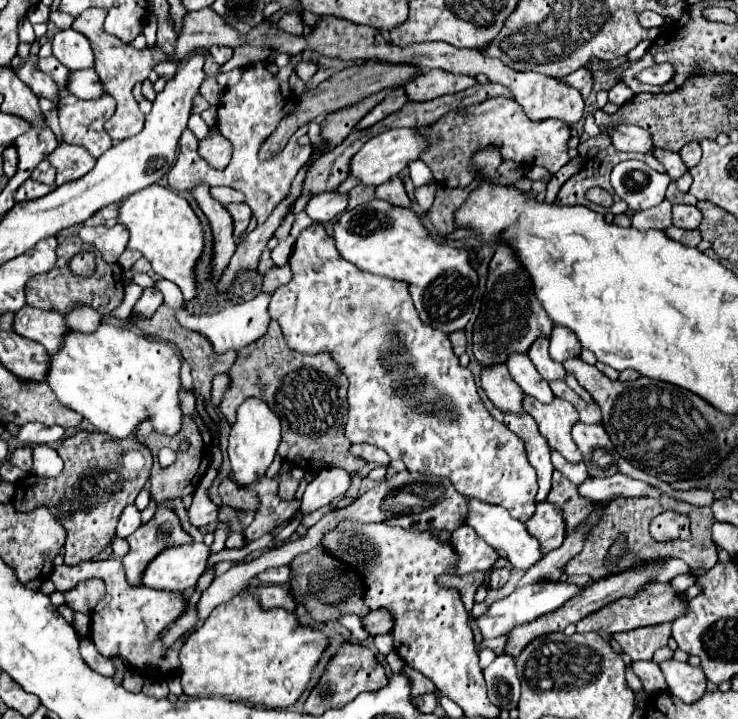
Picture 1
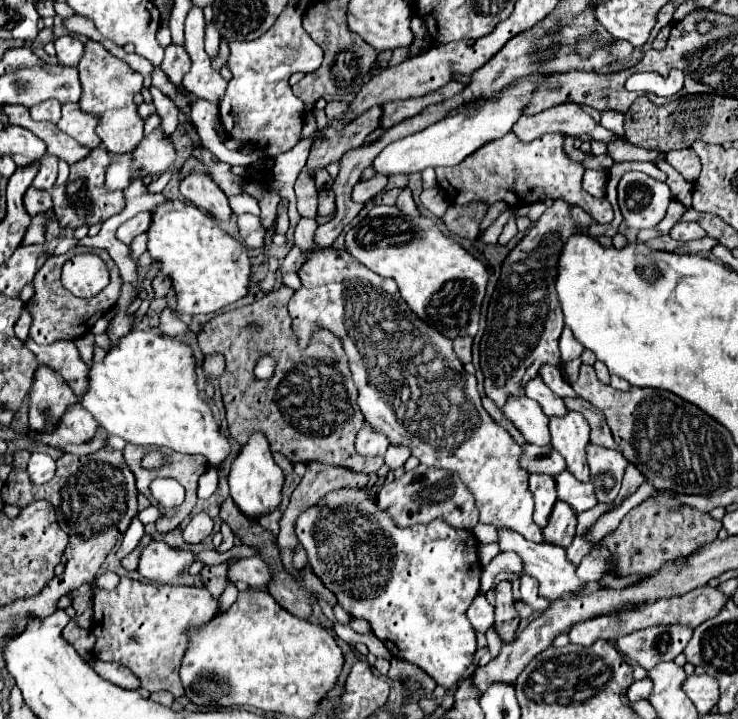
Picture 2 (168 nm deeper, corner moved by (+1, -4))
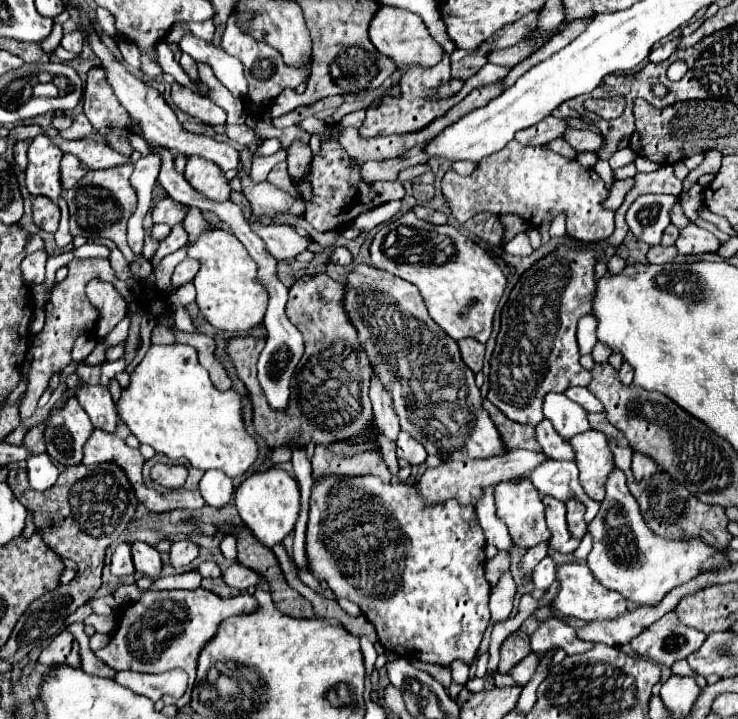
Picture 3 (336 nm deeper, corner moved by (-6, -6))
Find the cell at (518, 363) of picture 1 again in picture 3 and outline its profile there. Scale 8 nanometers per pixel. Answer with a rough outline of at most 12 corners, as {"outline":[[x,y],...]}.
{"outline":[[548,393],[544,417],[566,441],[590,431],[588,413],[564,393]]}

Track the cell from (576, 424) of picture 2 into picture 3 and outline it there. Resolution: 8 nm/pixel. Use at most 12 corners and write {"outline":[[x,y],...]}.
{"outline":[[606,435],[572,437],[582,489],[600,503],[616,469]]}

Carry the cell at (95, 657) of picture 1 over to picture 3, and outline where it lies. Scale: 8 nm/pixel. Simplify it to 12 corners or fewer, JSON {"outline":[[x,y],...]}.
{"outline":[[182,669],[160,675],[120,671],[116,683],[156,703],[182,697],[188,677]]}

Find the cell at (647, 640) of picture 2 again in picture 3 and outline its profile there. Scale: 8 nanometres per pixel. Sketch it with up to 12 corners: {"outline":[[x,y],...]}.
{"outline":[[670,611],[634,637],[642,657],[670,667],[706,635]]}

